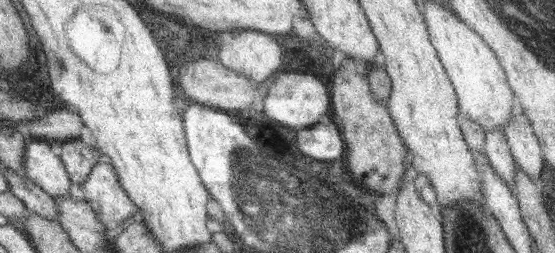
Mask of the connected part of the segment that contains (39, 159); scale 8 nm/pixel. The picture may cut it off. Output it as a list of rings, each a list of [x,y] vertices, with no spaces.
[[[32,140],[26,148],[26,166],[24,172],[32,178],[40,188],[44,188],[54,198],[70,196],[72,176],[60,156],[54,156],[52,142],[48,140]]]

